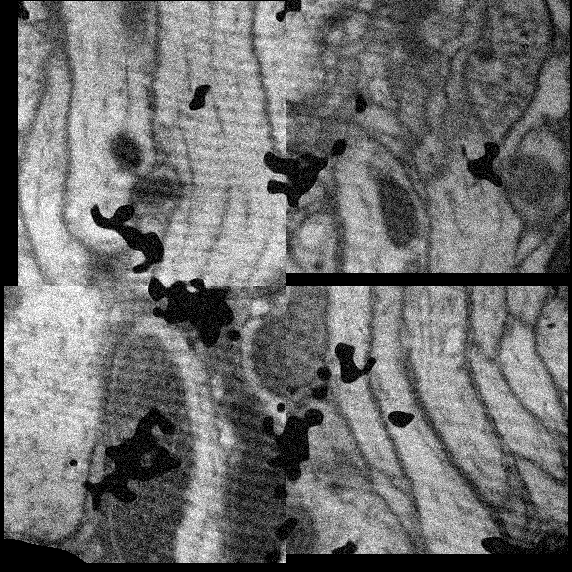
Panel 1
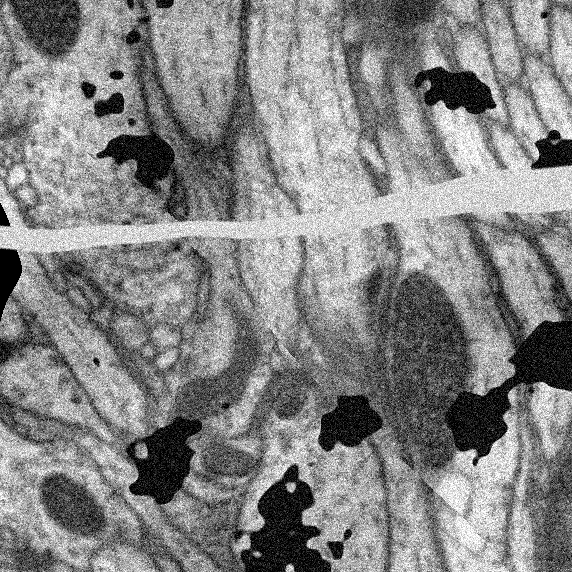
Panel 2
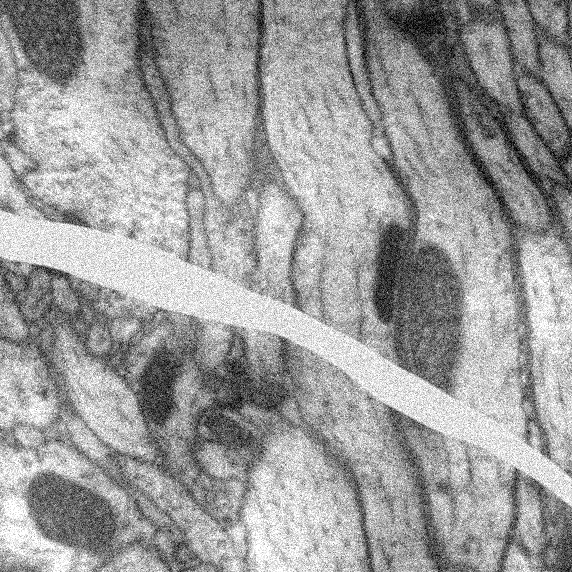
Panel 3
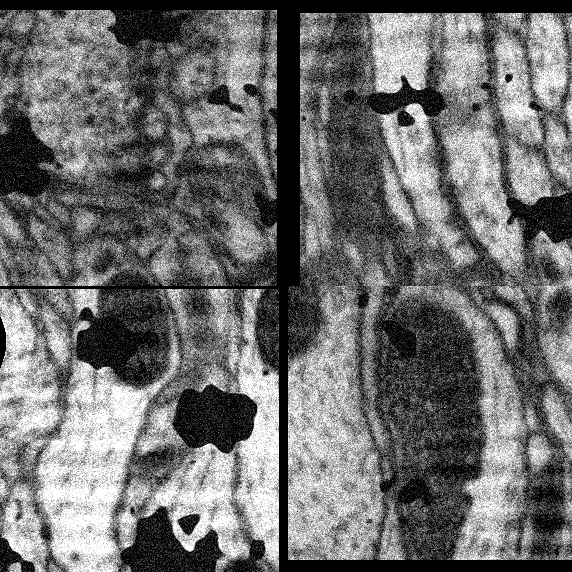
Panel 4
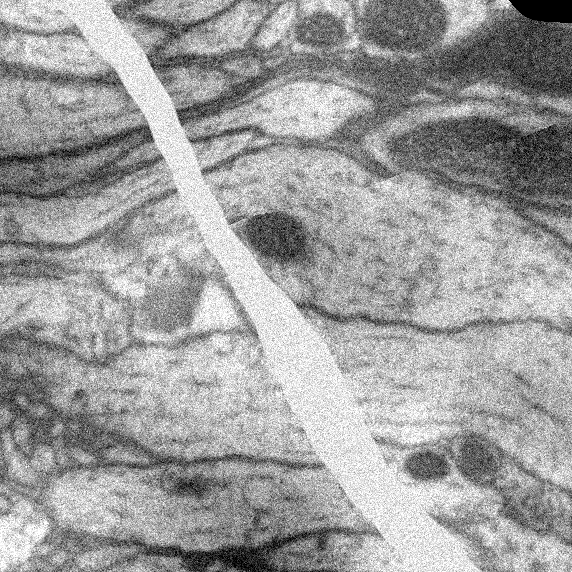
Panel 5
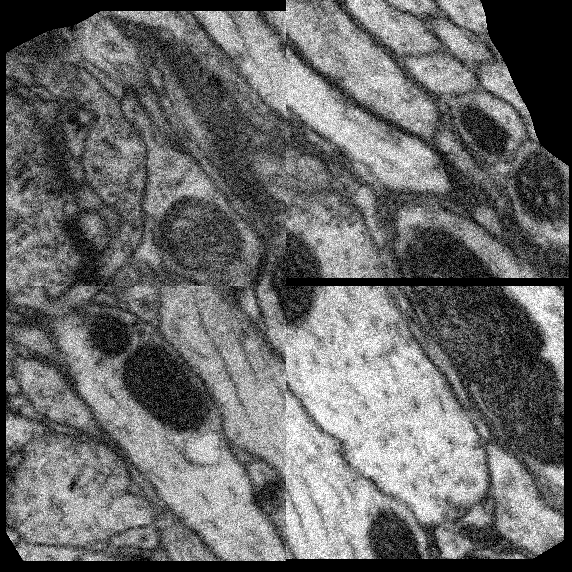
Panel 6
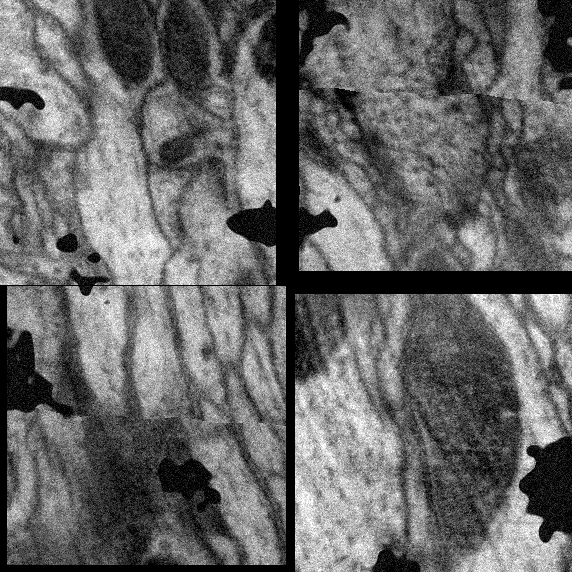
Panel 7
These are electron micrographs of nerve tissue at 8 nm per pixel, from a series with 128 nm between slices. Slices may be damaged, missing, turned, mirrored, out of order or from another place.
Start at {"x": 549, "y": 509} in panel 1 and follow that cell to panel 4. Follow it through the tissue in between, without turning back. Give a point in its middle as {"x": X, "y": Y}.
{"x": 530, "y": 180}

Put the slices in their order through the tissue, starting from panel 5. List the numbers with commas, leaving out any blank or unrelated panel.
5, 1, 6, 4, 7, 2, 3

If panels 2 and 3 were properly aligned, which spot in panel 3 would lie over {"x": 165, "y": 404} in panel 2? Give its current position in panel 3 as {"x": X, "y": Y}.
{"x": 138, "y": 375}

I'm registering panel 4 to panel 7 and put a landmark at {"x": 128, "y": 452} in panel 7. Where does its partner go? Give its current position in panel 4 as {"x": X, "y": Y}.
{"x": 392, "y": 193}

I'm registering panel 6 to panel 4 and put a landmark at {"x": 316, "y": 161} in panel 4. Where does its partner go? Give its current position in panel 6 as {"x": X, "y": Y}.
{"x": 238, "y": 172}

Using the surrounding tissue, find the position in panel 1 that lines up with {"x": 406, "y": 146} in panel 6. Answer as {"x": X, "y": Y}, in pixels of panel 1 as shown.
{"x": 480, "y": 523}

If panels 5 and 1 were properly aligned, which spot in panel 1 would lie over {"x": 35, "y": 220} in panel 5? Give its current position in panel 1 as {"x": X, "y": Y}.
{"x": 345, "y": 324}

